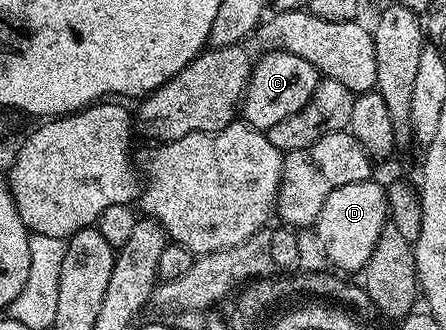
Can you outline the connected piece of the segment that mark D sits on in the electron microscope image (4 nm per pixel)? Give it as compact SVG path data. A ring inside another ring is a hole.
M370 178L331 190L331 194L327 194L327 202L323 202L323 210L319 210L317 215L315 231L319 242L325 244L329 264L342 274L360 273L390 219L386 185L375 181Z

